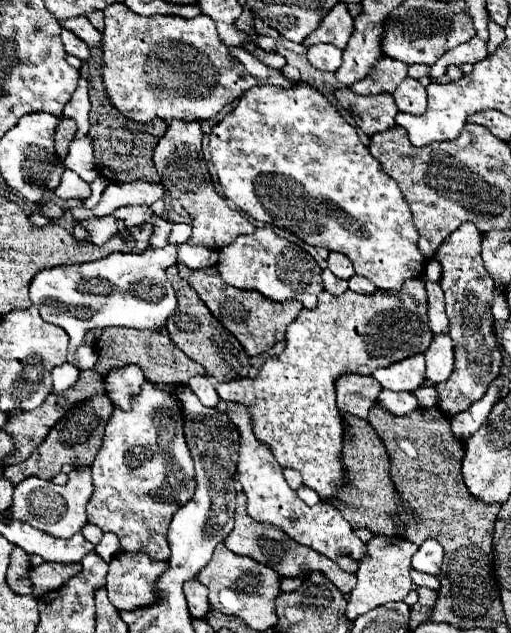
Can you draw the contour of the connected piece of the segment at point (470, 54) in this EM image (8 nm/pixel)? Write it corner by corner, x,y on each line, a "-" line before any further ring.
474,37
470,39
468,43
464,45
458,45
454,51
448,51
444,53
434,65
430,65
430,79
438,79
440,75
446,73
446,69
450,65
464,65
464,63
476,63
476,61
482,61
486,57
486,43
482,43
482,39

